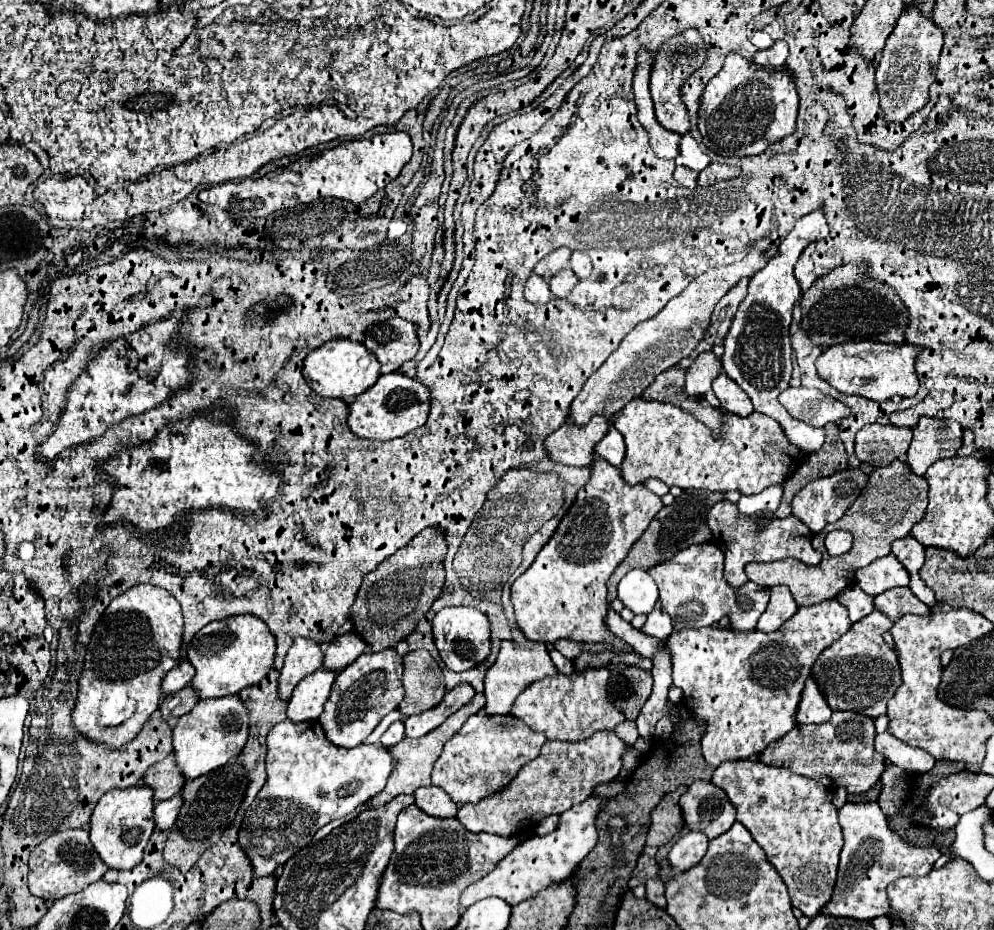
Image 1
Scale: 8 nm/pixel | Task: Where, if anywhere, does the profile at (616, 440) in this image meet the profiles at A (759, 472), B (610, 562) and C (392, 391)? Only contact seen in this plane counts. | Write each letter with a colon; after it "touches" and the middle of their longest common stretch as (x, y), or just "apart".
A: touches (624, 443)
B: touches (612, 464)
C: apart

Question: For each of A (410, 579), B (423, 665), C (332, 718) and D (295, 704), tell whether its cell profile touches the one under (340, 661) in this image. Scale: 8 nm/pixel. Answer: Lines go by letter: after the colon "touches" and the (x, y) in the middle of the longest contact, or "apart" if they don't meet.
A: touches (362, 637)
B: apart
C: touches (353, 661)
D: touches (329, 670)

